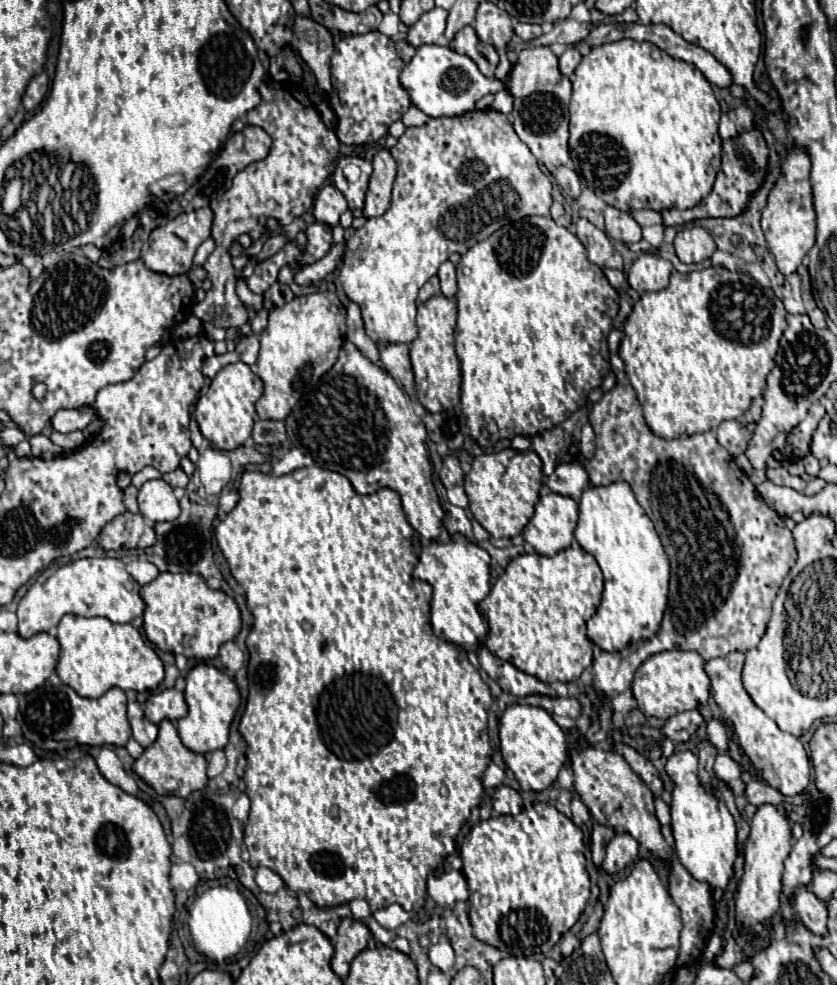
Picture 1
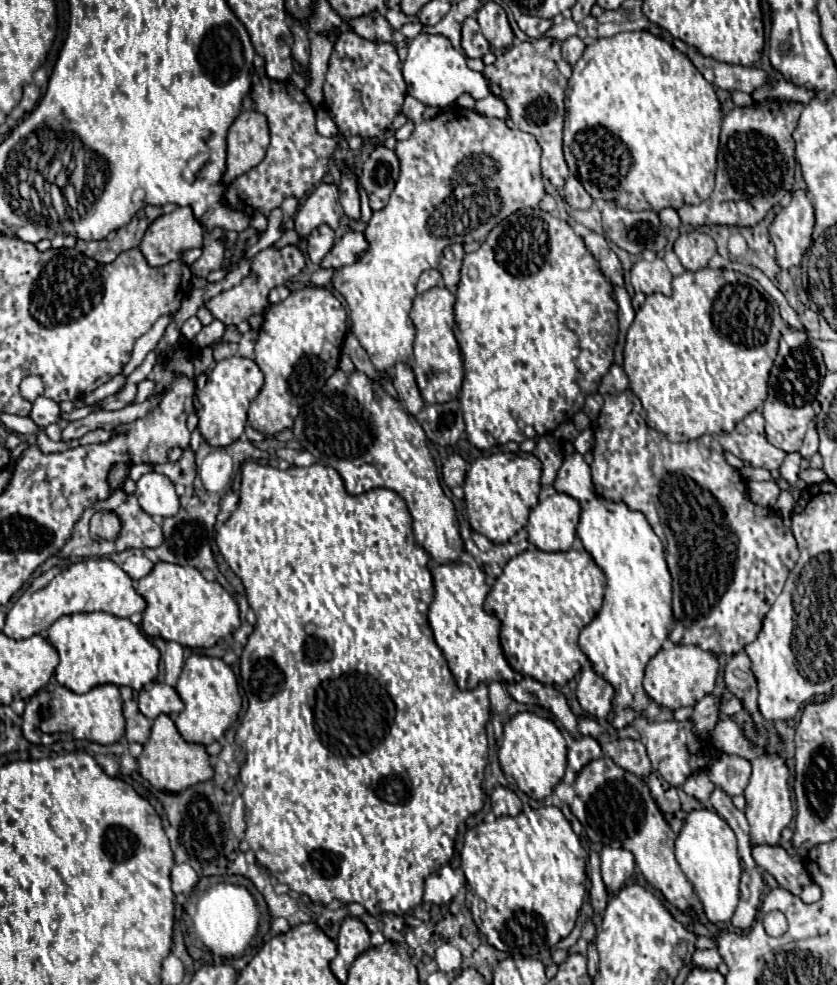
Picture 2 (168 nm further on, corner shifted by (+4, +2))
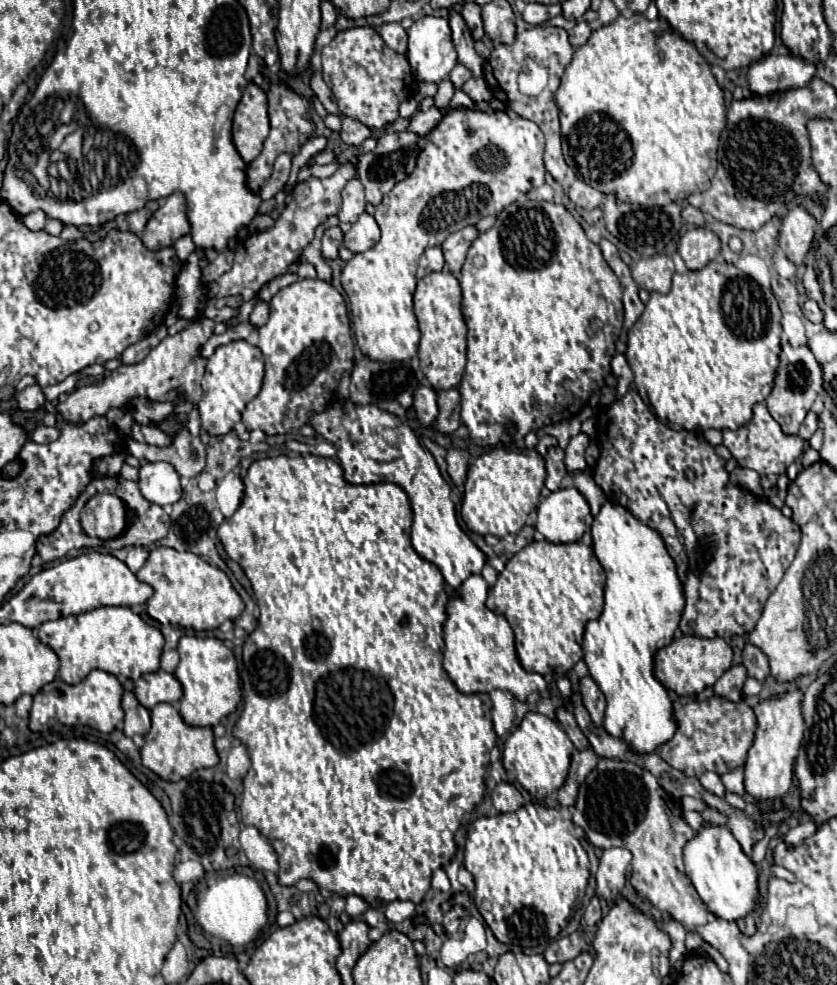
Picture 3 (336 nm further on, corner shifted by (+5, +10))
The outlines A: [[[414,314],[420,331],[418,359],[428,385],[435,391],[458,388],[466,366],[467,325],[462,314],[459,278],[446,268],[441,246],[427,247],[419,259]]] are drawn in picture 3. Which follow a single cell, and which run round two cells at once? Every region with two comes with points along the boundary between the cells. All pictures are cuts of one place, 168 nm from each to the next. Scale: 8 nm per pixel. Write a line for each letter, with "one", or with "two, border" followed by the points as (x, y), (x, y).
A: two, border (445, 268), (426, 273), (418, 279)

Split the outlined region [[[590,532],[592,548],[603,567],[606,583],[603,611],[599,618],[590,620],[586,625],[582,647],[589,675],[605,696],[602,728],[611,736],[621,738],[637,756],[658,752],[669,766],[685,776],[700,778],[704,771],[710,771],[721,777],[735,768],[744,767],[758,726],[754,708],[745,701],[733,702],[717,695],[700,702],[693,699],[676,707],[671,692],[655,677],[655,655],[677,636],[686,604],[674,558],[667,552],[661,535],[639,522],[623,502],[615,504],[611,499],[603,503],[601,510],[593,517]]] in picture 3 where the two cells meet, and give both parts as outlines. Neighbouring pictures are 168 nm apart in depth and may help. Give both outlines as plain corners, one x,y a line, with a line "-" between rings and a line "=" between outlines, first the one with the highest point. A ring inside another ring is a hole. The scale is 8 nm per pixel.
608,499
592,519
590,534
595,557
606,575
604,607
601,616
590,620
583,638
584,661
589,675
605,696
606,709
602,728
615,738
621,738
629,750
642,756
656,753
677,732
674,721
674,703
671,692
654,674
654,659
657,651
664,648
677,636
684,612
686,598
683,585
677,575
674,558
667,552
661,535
650,526
639,522
625,504
615,504
=
717,695
700,702
693,699
675,707
674,721
678,724
677,732
657,752
669,766
694,778
700,778
704,771
716,772
721,777
735,768
744,767
758,726
754,708
749,704

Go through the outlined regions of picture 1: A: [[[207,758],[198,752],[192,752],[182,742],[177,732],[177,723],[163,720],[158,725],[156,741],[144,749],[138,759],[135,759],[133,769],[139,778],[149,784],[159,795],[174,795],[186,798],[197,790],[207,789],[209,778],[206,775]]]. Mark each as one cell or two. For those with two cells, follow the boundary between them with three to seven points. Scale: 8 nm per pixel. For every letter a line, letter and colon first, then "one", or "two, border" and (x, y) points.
A: one

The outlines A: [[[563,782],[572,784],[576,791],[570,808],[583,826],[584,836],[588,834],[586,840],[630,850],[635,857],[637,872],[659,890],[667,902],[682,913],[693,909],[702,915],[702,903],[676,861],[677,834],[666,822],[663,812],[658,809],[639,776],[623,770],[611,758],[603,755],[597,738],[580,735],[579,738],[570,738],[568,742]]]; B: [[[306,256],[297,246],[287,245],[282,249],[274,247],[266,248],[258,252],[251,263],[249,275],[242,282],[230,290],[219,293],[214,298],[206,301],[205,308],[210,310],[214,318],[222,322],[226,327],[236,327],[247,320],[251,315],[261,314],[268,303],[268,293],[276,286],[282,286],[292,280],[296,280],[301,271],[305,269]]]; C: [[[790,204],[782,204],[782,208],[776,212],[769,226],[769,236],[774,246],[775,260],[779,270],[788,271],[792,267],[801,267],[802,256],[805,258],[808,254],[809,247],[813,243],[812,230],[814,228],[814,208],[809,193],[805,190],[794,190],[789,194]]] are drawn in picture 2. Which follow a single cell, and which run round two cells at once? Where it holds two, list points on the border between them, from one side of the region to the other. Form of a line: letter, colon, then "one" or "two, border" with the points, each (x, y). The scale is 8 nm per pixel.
A: two, border (603, 755), (590, 760), (575, 775), (573, 784)
B: one
C: one

